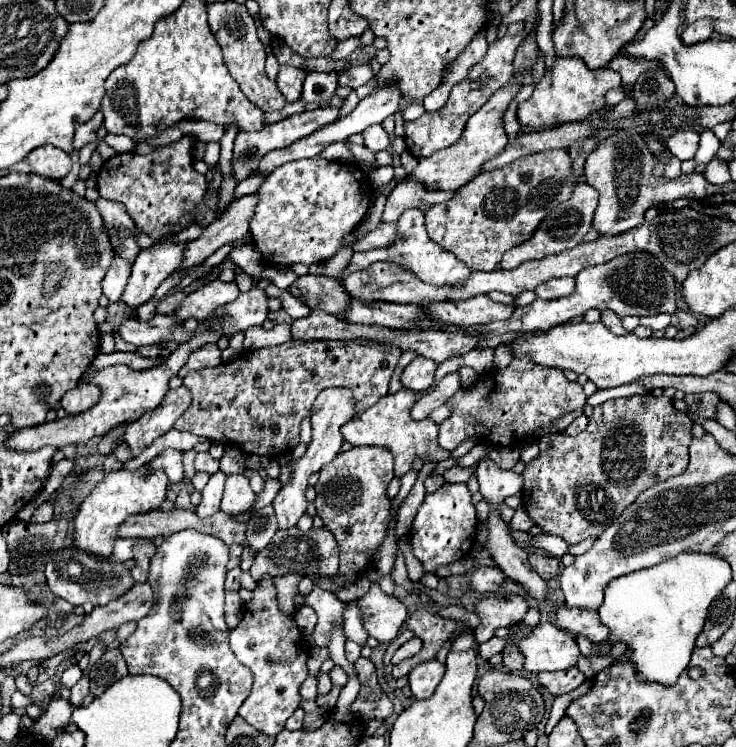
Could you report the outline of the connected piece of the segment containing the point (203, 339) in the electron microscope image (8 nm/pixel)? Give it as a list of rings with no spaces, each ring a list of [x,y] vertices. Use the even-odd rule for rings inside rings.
[[[212,323],[200,331],[196,331],[192,335],[192,339],[188,343],[178,345],[178,349],[170,355],[170,359],[166,359],[164,363],[152,367],[152,369],[142,369],[142,371],[134,371],[126,365],[112,365],[112,367],[104,367],[100,371],[86,371],[82,377],[81,383],[93,383],[100,387],[102,397],[96,403],[96,407],[74,415],[74,417],[64,417],[64,419],[54,419],[50,423],[42,423],[38,427],[26,427],[26,429],[18,429],[10,435],[8,439],[8,447],[14,451],[34,451],[34,449],[42,449],[46,445],[54,445],[58,449],[74,445],[74,443],[88,443],[94,437],[102,437],[106,435],[110,429],[122,425],[122,423],[130,423],[140,419],[144,413],[154,411],[166,391],[168,391],[168,381],[178,375],[178,371],[182,369],[182,365],[188,361],[190,353],[200,349],[206,343],[216,343],[220,337],[224,337],[224,331],[218,323]]]

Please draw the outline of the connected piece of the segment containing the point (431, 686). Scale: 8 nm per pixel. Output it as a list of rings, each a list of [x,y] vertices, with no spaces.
[[[436,659],[418,663],[408,675],[410,689],[412,689],[414,697],[416,699],[428,699],[434,693],[434,689],[438,687],[438,683],[442,681],[444,671],[446,671],[446,667],[442,663],[438,663]]]

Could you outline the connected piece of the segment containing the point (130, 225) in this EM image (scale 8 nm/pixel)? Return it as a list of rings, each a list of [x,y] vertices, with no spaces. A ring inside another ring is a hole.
[[[98,199],[96,207],[102,215],[102,221],[108,231],[112,249],[116,251],[116,257],[128,259],[128,263],[132,265],[136,261],[136,255],[140,253],[140,247],[136,243],[136,235],[138,235],[136,223],[132,221],[132,217],[128,215],[122,203]]]

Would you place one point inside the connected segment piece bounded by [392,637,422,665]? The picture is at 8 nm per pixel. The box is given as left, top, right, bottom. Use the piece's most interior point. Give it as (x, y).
(412, 646)

